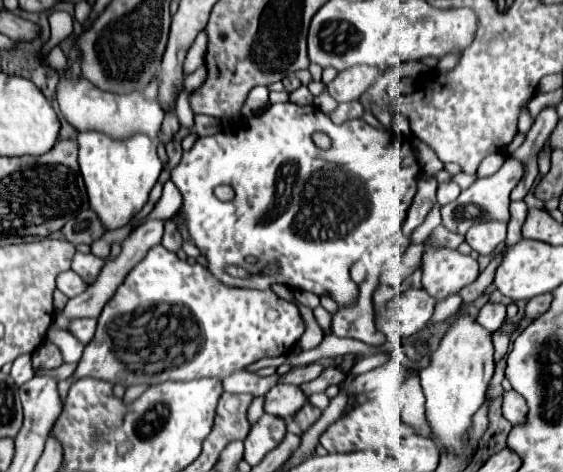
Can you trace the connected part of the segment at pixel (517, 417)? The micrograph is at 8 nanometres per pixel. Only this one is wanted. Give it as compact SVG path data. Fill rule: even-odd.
M503 392L503 416L515 426L515 424L523 424L527 418L527 402L515 392Z

